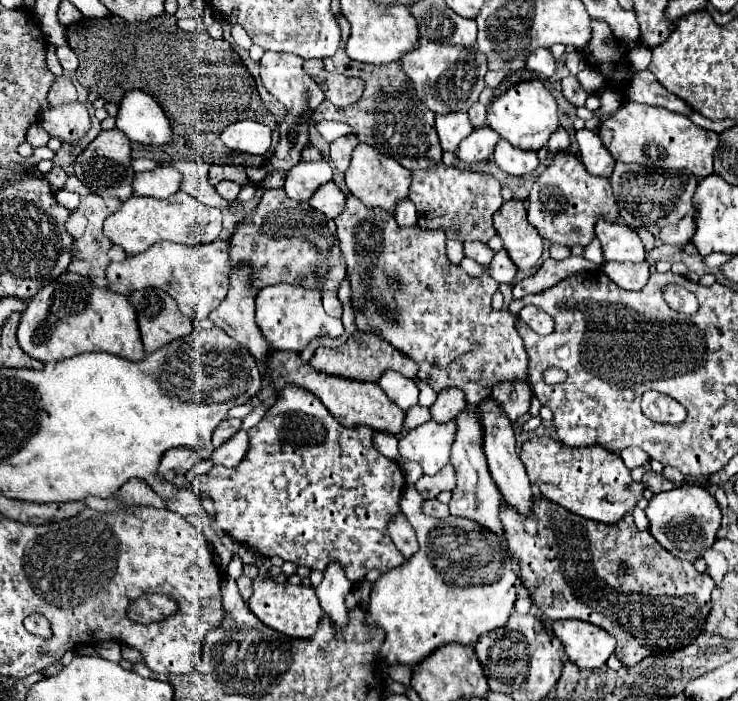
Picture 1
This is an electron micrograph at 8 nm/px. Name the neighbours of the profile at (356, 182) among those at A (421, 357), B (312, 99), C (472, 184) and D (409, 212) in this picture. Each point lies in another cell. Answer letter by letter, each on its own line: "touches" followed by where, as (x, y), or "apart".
A: touches (368, 206)
B: apart
C: touches (409, 183)
D: touches (396, 203)

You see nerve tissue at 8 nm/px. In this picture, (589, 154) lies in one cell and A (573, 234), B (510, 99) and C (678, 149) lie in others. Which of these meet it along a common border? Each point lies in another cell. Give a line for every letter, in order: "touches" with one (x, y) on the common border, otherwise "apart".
A: touches (587, 169)
B: apart
C: touches (606, 148)

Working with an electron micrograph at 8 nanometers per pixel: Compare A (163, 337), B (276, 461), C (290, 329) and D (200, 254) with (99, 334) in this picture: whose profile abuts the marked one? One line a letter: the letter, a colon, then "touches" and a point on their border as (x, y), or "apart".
A: touches (137, 324)
B: apart
C: apart
D: touches (116, 292)

